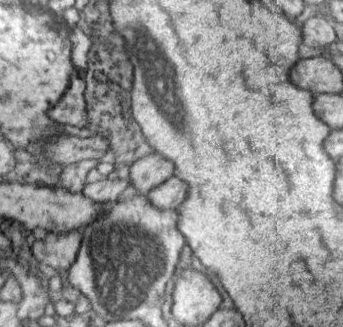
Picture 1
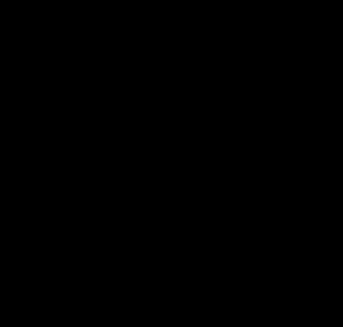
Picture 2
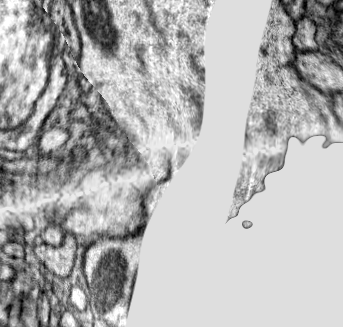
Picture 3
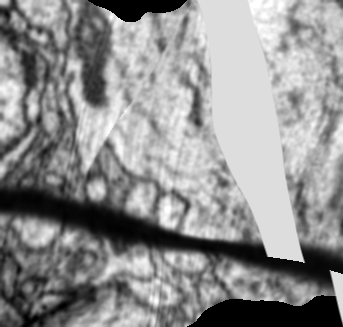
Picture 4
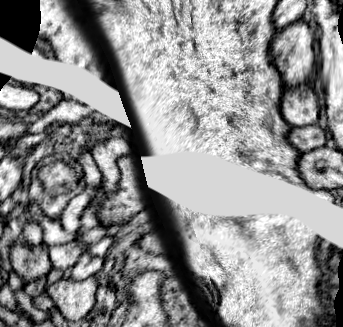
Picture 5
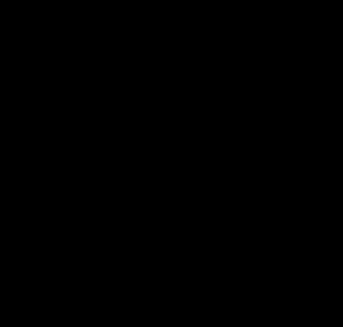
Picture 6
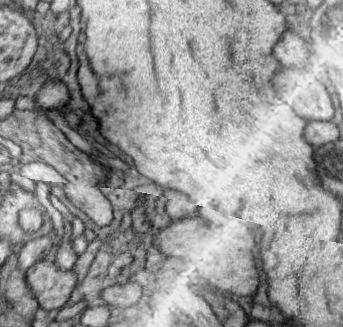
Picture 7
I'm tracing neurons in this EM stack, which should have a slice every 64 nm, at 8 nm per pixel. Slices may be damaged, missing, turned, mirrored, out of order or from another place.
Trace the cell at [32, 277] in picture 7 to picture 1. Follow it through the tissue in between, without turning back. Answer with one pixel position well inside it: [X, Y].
[60, 252]

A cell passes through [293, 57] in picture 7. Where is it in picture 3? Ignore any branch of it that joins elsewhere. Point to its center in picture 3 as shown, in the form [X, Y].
[305, 39]

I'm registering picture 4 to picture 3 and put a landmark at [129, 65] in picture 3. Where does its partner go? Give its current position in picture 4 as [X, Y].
[140, 105]

